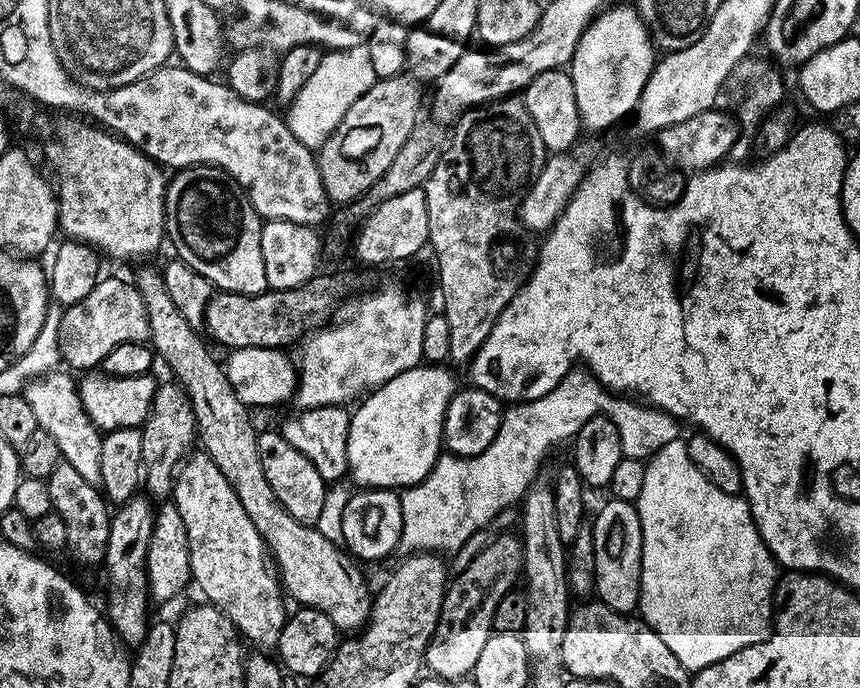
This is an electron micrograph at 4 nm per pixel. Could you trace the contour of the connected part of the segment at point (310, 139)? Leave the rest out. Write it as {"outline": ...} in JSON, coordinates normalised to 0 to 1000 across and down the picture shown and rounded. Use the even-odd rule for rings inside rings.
{"outline":[[[427,68],[392,70],[376,77],[370,102],[366,103],[356,122],[351,125],[345,140],[334,153],[333,173],[335,188],[356,214],[370,218],[384,201],[384,195],[402,172],[402,160],[435,125],[438,110]]]}

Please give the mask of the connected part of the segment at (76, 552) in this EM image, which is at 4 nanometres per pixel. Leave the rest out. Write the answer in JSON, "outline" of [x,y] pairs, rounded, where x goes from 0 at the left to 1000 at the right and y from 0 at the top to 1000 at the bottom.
{"outline":[[[70,672],[56,695],[58,730],[63,743],[77,759],[78,801],[93,820],[115,821],[126,798],[126,778],[128,776],[128,733],[119,719],[117,711],[110,703],[100,701],[86,677]]]}

